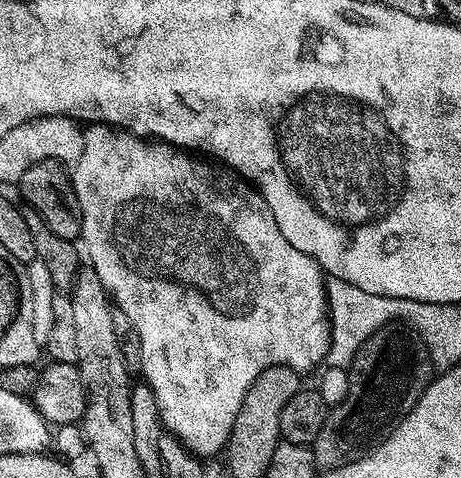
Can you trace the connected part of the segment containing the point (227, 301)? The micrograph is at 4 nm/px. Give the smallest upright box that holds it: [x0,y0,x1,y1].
[72,123,329,457]

